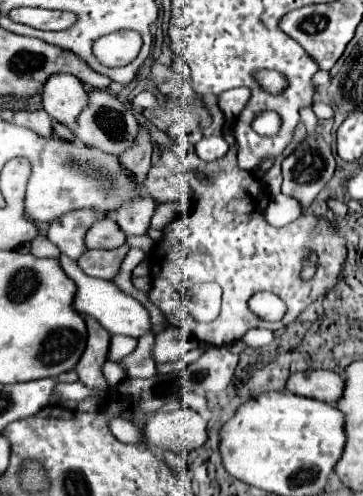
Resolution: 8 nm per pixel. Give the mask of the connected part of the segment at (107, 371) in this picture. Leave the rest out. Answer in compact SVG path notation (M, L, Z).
M106 361L102 367L102 373L104 373L110 387L116 387L124 379L124 369L114 361Z

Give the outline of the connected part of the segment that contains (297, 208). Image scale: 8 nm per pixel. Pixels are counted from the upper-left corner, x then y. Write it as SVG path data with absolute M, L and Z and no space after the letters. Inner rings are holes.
M284 193L272 197L264 211L266 221L274 227L284 227L284 225L292 223L294 219L298 219L302 213L304 213L304 207L300 205L300 201L296 197L284 195Z

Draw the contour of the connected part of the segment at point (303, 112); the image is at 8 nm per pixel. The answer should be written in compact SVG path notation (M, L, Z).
M304 107L300 110L300 118L308 133L313 133L318 125L318 118L311 107Z

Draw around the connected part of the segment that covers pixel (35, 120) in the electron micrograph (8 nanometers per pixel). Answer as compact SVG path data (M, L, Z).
M40 109L40 111L14 111L12 121L36 131L38 135L44 135L44 137L52 135L52 119L48 117L48 113L44 109Z

